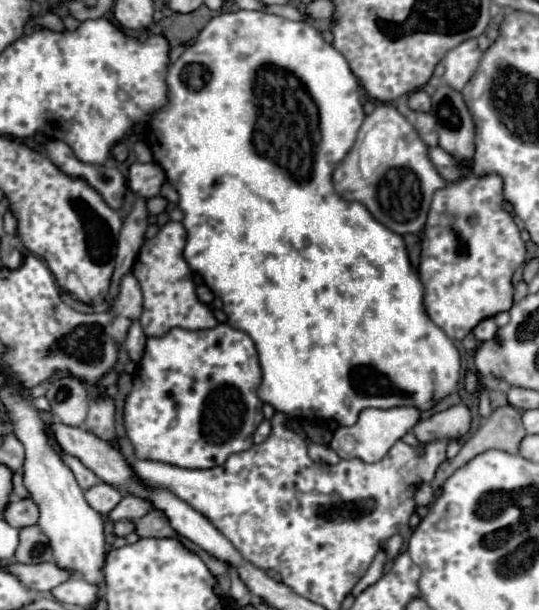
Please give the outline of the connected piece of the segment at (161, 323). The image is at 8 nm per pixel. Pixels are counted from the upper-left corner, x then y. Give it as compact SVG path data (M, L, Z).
M167 223L165 227L161 227L161 231L153 237L147 239L139 251L139 257L135 261L133 267L133 275L139 279L141 289L143 289L143 315L141 315L141 325L145 329L145 333L149 337L161 337L165 335L169 329L173 327L181 327L181 329L213 329L217 325L217 319L213 315L213 311L203 305L197 295L195 295L195 283L193 283L193 271L189 269L187 261L183 259L183 247L185 247L185 227L181 223Z

